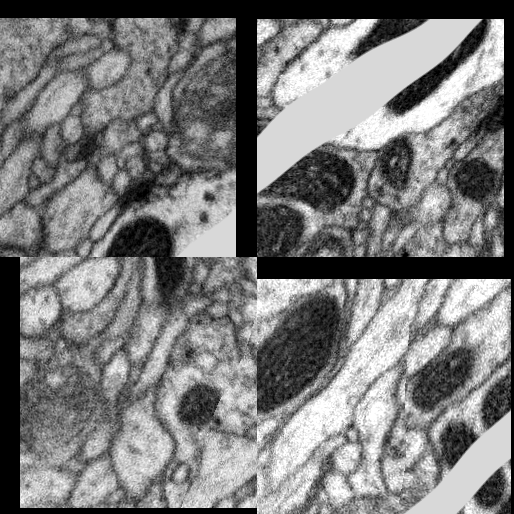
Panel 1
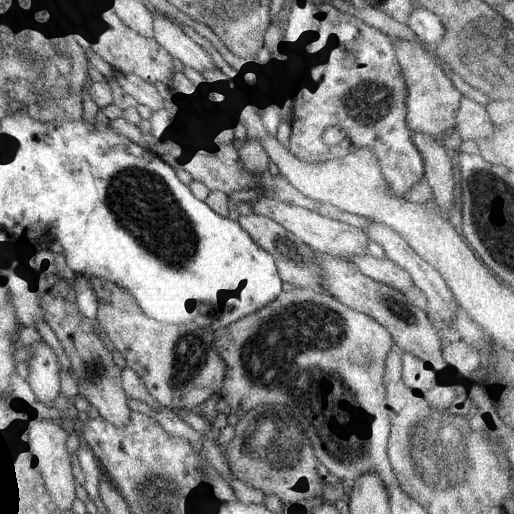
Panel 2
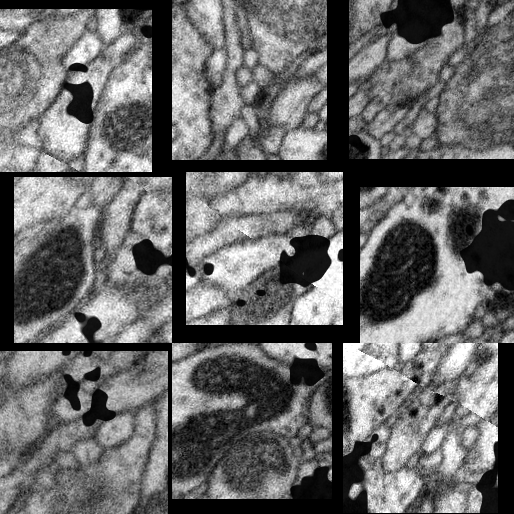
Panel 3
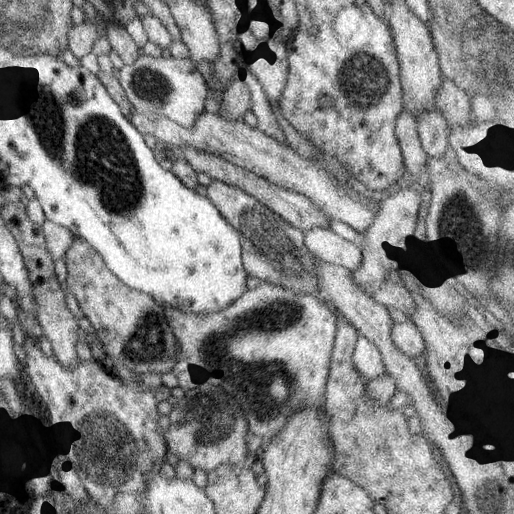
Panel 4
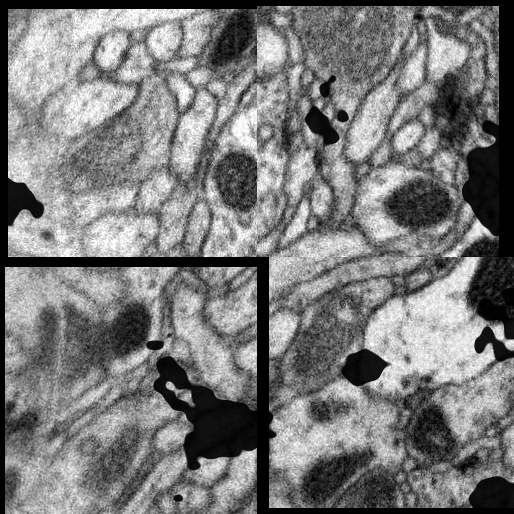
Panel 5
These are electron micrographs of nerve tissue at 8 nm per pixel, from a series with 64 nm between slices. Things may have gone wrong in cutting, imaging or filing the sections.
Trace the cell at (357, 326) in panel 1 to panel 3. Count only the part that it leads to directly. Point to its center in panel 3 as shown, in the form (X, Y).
(119, 214)

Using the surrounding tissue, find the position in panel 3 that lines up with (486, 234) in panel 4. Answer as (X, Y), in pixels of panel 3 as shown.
(25, 274)

